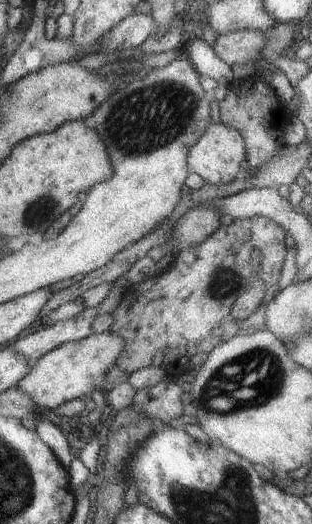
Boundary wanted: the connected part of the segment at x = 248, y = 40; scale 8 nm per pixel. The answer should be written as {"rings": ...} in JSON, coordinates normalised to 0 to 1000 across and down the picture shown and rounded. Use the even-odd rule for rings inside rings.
{"rings":[[[760,57],[699,65],[679,95],[731,126],[795,122],[827,115],[849,82],[849,63],[824,57]]]}

